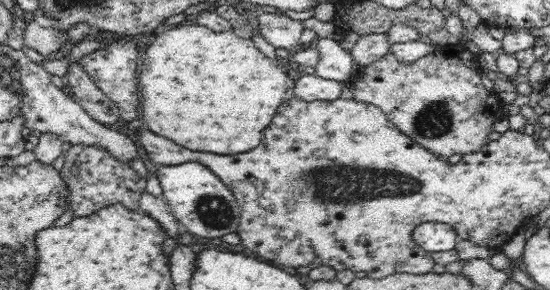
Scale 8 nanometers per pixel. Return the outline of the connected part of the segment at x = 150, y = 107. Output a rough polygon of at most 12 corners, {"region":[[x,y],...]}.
{"region":[[163,28],[143,122],[189,150],[243,154],[291,96],[251,39]]}

